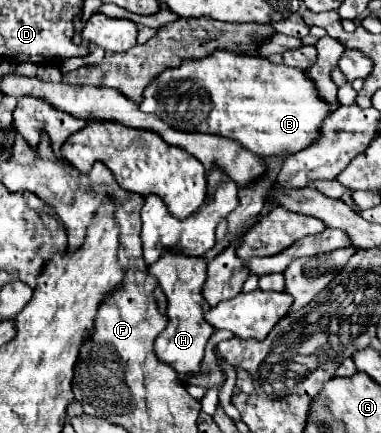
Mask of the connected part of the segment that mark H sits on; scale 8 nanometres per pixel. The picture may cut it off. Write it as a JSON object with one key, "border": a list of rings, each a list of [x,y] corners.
{"border":[[[165,253],[153,267],[149,267],[149,273],[159,281],[159,287],[167,295],[167,327],[155,339],[153,351],[157,359],[171,365],[177,371],[179,381],[187,385],[187,379],[195,377],[201,371],[205,345],[215,331],[205,321],[209,303],[205,303],[201,295],[201,287],[207,275],[207,263],[203,257],[183,257],[179,253]]]}

